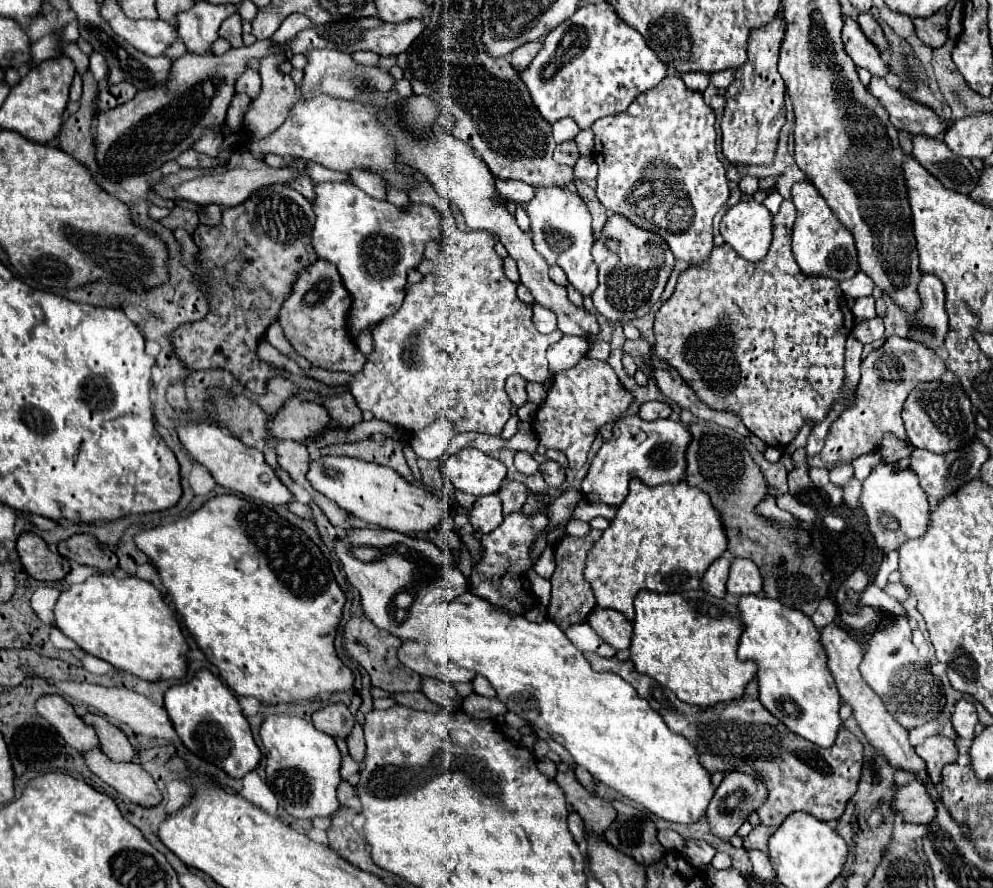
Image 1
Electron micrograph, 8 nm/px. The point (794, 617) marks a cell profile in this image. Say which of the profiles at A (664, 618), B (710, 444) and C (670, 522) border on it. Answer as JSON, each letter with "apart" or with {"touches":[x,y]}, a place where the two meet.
{"A":{"touches":[739,641]},"B":{"touches":[785,605]},"C":"apart"}

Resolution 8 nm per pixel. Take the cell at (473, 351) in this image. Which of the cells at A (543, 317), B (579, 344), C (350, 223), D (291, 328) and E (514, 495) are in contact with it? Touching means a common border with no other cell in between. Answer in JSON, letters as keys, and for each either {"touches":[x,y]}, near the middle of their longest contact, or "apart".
{"A":{"touches":[535,326]},"B":{"touches":[546,353]},"C":{"touches":[436,211]},"D":{"touches":[341,371]},"E":"apart"}

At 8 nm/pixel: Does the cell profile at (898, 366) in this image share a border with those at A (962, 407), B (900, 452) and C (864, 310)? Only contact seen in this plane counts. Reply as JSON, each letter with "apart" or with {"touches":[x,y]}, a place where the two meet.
{"A":{"touches":[905,400]},"B":{"touches":[893,434]},"C":"apart"}

